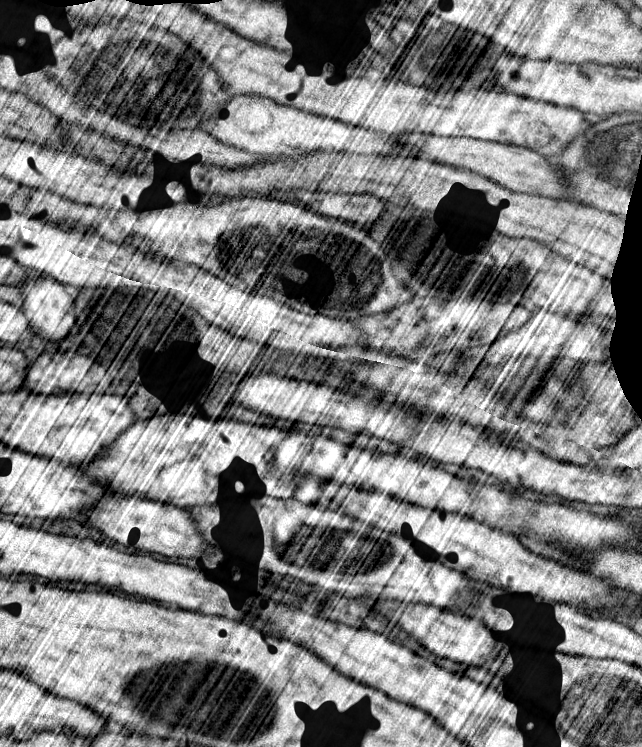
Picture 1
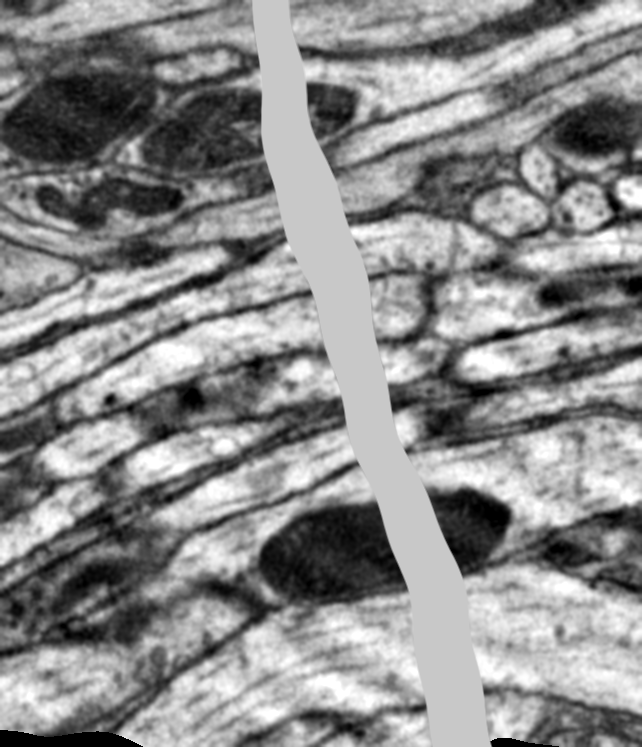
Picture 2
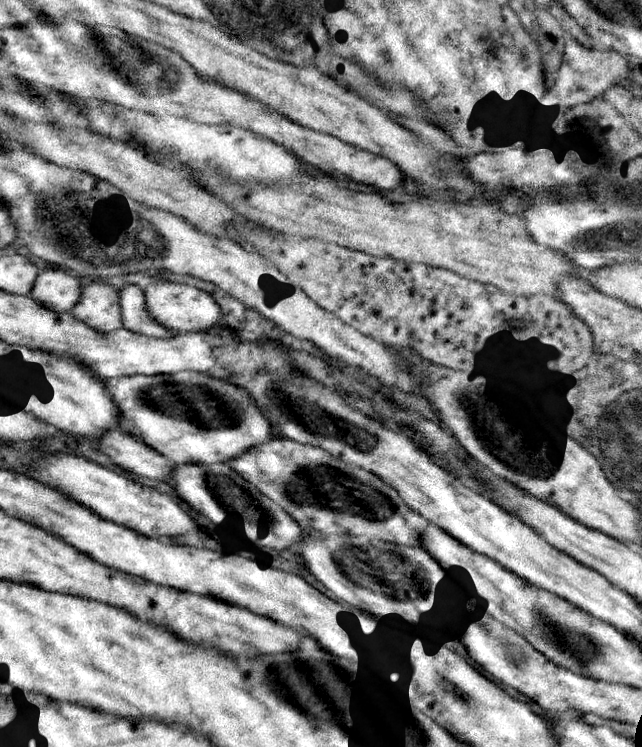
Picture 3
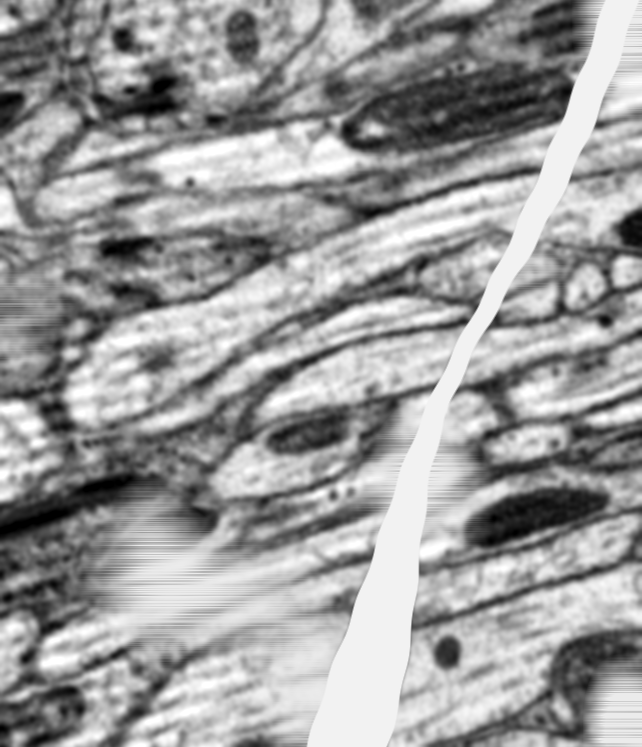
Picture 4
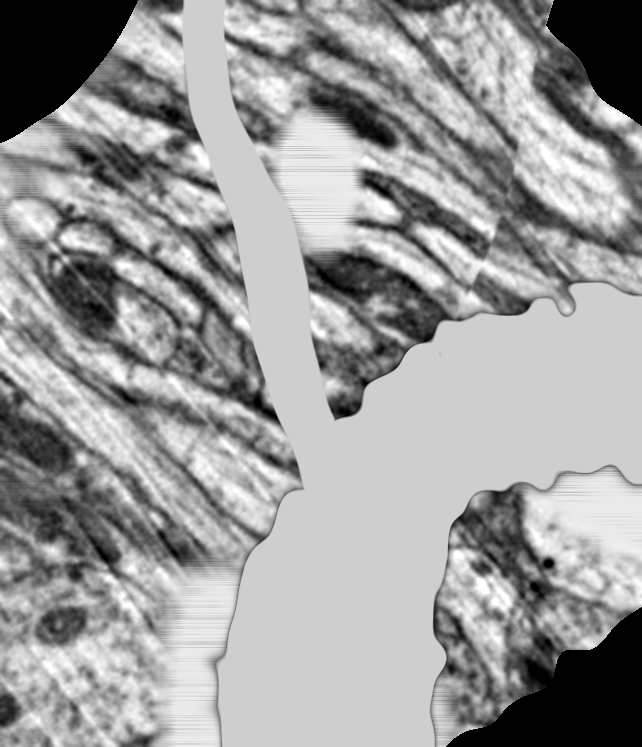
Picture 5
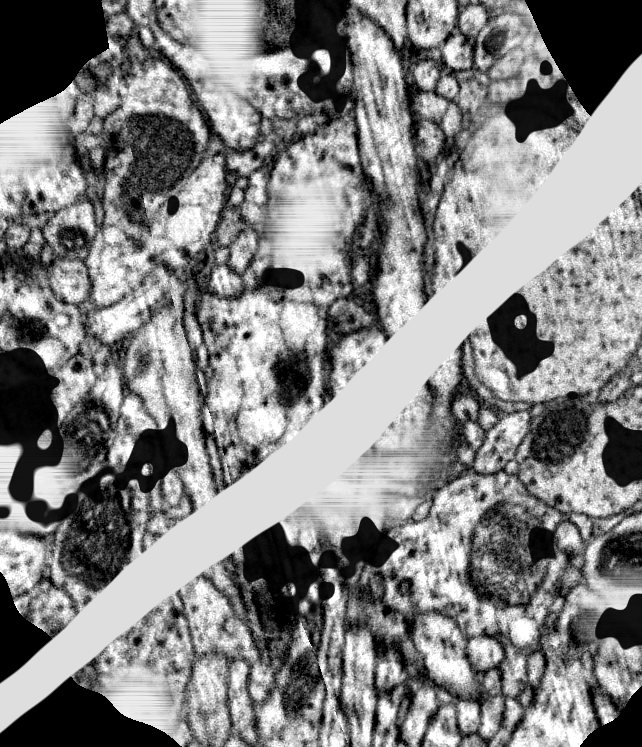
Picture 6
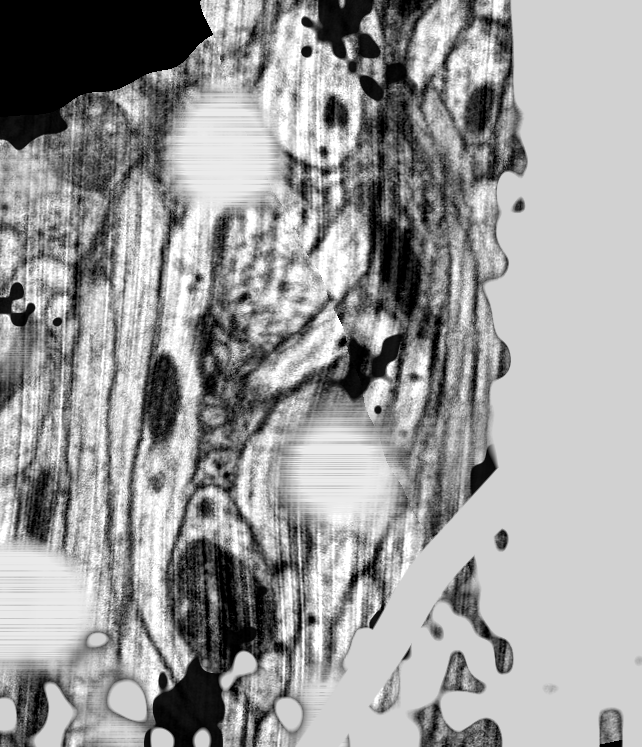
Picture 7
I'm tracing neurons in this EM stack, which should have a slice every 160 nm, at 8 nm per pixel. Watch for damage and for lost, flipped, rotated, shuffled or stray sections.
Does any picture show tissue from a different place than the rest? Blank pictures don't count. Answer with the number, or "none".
6

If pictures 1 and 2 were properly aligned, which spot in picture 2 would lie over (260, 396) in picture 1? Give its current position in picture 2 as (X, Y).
(278, 252)

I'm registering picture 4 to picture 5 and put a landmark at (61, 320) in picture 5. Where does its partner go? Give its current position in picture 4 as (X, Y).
(500, 217)

